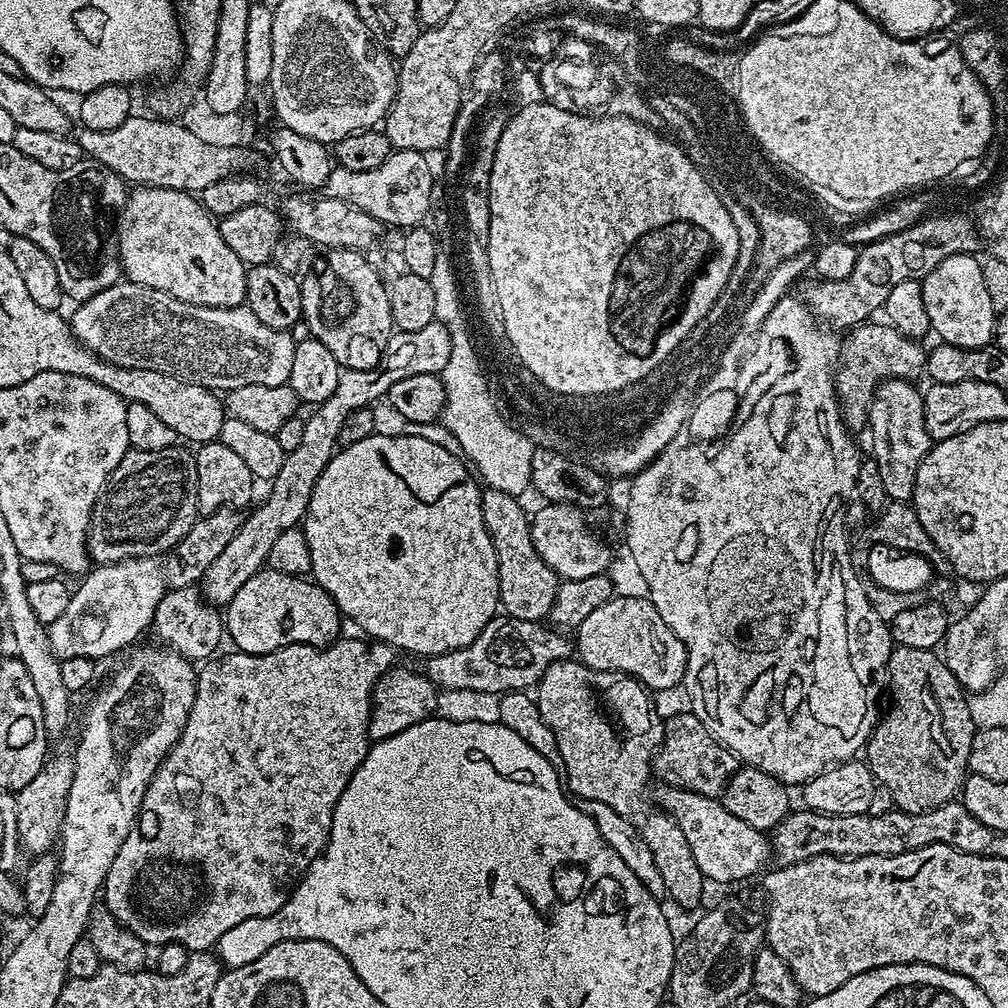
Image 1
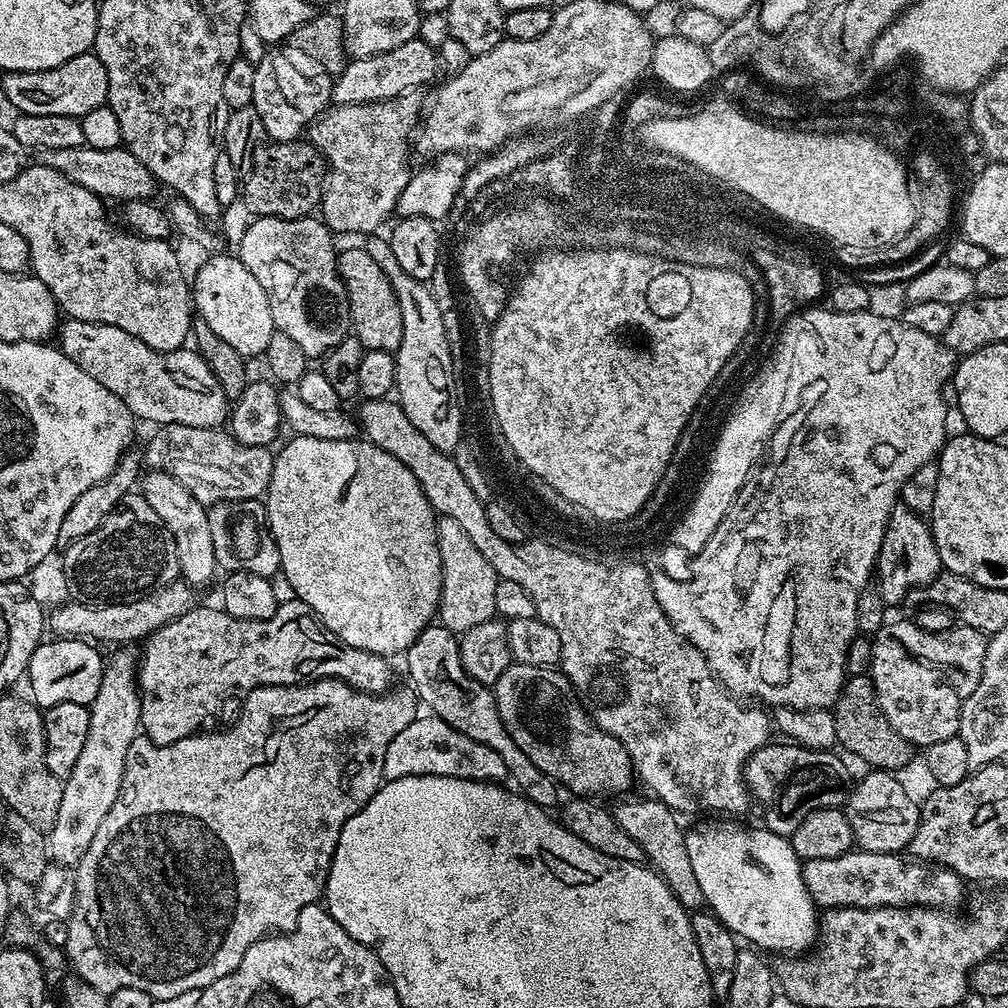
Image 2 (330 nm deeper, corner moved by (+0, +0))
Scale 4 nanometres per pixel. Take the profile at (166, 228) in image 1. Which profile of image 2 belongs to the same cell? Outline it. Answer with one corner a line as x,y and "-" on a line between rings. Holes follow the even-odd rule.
212,254
207,257
208,260
196,272
196,277
191,277
190,291
194,312
199,319
202,319
210,326
210,330
222,338
229,346
234,346
238,354
245,358
263,357
270,338
277,331
274,326
274,318
270,314
270,302
266,302
266,290
262,290
262,285
250,270
240,261
239,255
232,254

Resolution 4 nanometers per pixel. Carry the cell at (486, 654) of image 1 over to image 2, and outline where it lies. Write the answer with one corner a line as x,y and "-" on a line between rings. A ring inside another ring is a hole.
310,680
307,684
283,684
282,686
266,686
265,688
254,690
244,699
234,723
231,726
225,727
228,728
225,732
216,732
220,730
204,730
194,736
178,738
178,742
170,742
169,744
155,744
143,734
137,736
134,742
130,742
130,750
126,754
126,770
122,774
122,786
120,787
118,798
114,802
114,806
110,806
110,814
106,814
106,818
102,818
102,826
98,826
98,834
94,834
94,842
90,842
86,854
74,868
76,905
71,916
66,921
68,933
64,936
62,948
66,953
66,960
70,968
76,971
75,975
83,980
85,984
94,986
94,990
105,994
114,990
122,990
122,986
135,986
138,990
146,990
146,994
150,994
153,1001
170,999
186,991
201,991
209,988
214,982
218,982
218,978
226,978
226,974
230,974
240,965
246,950
250,950
250,946
254,946
254,942
258,942
261,938
269,934
293,932
296,928
300,911
306,906
317,903
324,895
324,887
328,881
328,871
336,853
338,838
342,834
342,826
346,826
346,822
350,822
350,818
354,818
354,814
358,814
358,810
362,810
362,806
366,806
366,802
370,802
372,795
380,789
381,784
385,783
384,763
386,762
386,750
390,747
390,742
394,742
395,736
402,734
402,730
406,730
406,726
410,726
410,722
416,720
418,715
416,704
418,708
418,697
415,691
408,686
405,686
405,688
396,686
387,692
377,694
358,690
346,683
345,680

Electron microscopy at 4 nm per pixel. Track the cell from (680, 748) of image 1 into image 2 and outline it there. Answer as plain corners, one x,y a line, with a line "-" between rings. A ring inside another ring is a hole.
769,742
748,759
744,767
744,781
748,784
753,801
764,807
763,827
779,836
791,837
792,831
814,810
847,805
850,783
848,784
848,768
844,765
843,755
835,756
837,753
832,750
802,748
795,742
780,743
784,744

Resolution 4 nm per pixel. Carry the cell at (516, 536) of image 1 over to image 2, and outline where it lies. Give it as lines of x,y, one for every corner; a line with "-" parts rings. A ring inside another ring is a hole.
440,516
436,522
436,541
442,558
442,590
440,591
440,607
438,620
443,627
452,632
463,634
470,626
478,626
478,622
486,622
496,616
494,606
494,590
498,590
500,577
494,566
490,564
470,542
466,530
454,522
454,518

